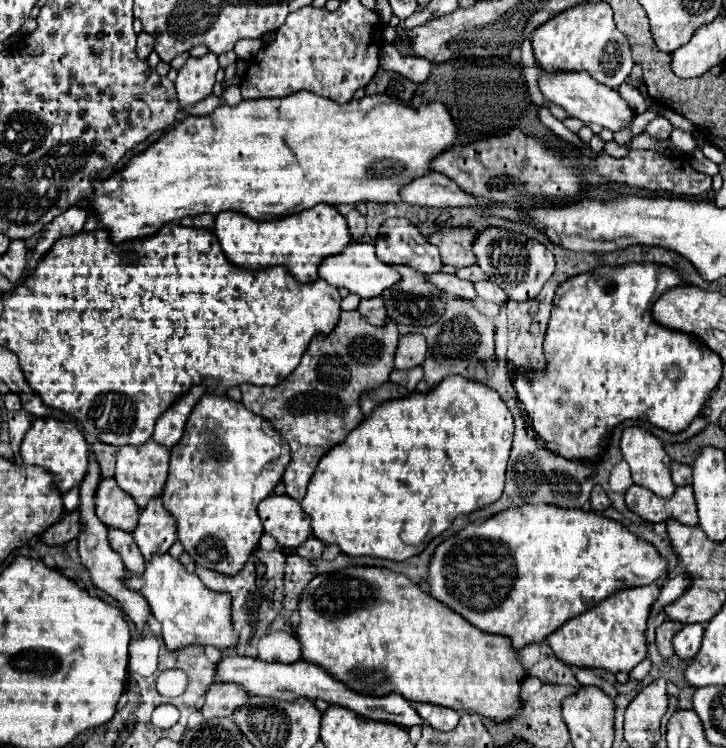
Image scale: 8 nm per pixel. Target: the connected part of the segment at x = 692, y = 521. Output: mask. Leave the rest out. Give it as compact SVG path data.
M632 484L626 490L626 506L648 522L666 522L668 518L674 518L686 526L698 524L692 486L678 486L672 498L660 498L644 486Z

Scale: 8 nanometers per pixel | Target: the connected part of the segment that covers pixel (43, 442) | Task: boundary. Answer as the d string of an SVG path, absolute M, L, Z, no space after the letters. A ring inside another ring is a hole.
M36 418L32 422L32 428L26 432L22 440L22 460L26 464L42 466L44 470L52 472L54 484L62 494L66 494L70 488L78 486L86 476L90 452L88 452L88 442L82 430L76 426L76 422L58 420L58 418Z

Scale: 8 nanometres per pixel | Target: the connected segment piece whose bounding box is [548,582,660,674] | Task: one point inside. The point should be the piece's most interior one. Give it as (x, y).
(610, 635)

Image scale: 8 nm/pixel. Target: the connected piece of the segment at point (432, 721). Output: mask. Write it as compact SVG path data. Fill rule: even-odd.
M414 704L416 712L436 730L440 732L450 732L456 728L460 714L452 708L444 708L444 706L436 706L436 704Z

